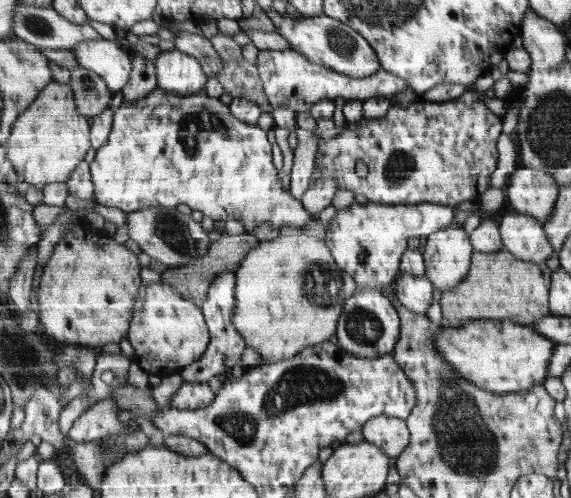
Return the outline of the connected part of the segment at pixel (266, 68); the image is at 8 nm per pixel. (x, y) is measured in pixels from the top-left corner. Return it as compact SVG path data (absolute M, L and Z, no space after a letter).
M272 50L268 52L259 52L259 58L257 64L260 66L261 78L265 81L264 87L267 94L268 100L273 107L286 107L296 112L306 112L310 111L312 106L320 100L324 99L334 99L338 96L342 97L345 100L356 99L365 101L370 97L390 97L392 94L398 94L406 88L412 89L408 80L401 78L387 72L384 69L381 69L375 76L369 78L353 78L340 72L332 71L328 67L320 66L310 61L308 57L298 53L297 51L291 50Z

